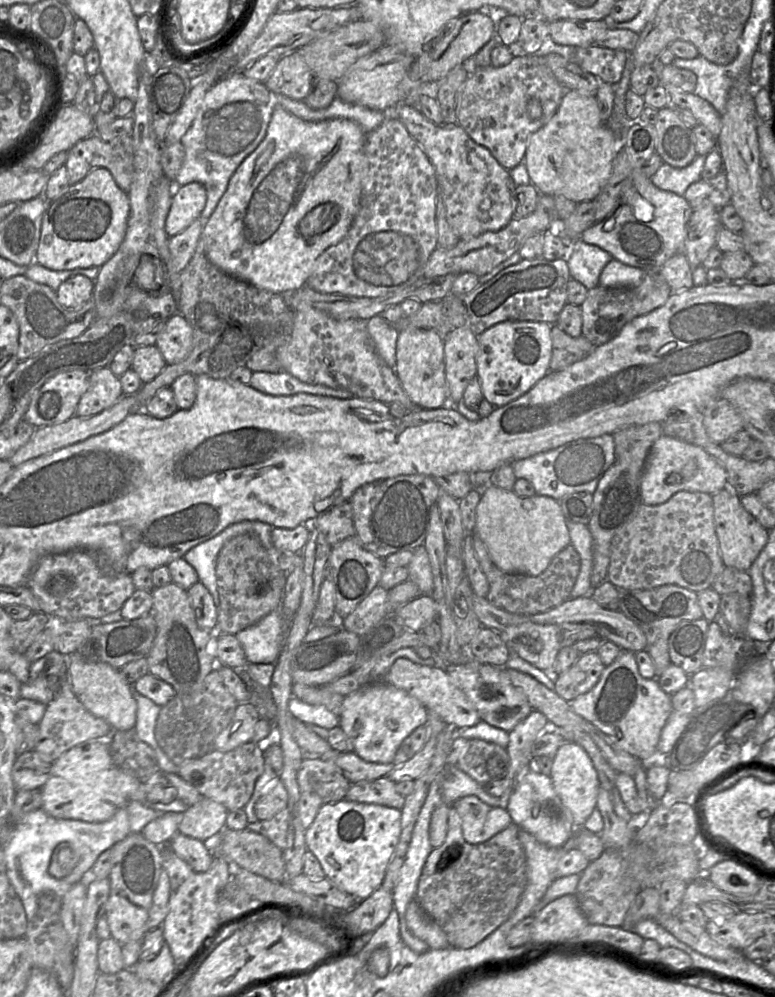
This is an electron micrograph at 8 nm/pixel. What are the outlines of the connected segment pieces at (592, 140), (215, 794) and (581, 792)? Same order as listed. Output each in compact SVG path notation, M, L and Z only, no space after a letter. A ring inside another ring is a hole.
M566 90L553 117L529 138L523 161L531 183L541 194L561 195L580 204L592 202L600 194L618 152L618 140L603 120L596 96Z
M248 742L228 752L207 751L204 755L184 761L177 774L203 797L223 804L229 812L244 809L250 800L257 779L264 772L264 752L257 743Z
M565 742L552 758L550 778L563 805L570 812L575 828L581 828L596 809L600 783L587 752L574 742Z

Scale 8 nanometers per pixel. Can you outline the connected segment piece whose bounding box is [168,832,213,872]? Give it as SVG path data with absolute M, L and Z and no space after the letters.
M178 832L170 839L168 847L187 862L195 872L206 872L211 867L213 854L200 840Z

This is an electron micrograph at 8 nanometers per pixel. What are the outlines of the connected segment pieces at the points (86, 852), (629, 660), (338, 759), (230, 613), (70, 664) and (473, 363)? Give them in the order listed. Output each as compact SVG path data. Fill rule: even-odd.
M127 805L121 807L107 821L90 823L74 819L56 819L43 809L26 813L20 821L14 836L4 850L6 872L19 896L27 920L36 914L38 897L44 891L53 891L63 898L71 886L82 880L84 874L91 870L102 852L113 847L130 834L130 821ZM65 842L75 855L75 868L64 878L52 877L48 868L54 848Z
M621 650L616 660L606 666L598 683L570 703L571 709L613 739L623 751L642 762L657 758L657 744L671 712L671 695L658 685L657 679L646 679L638 670L635 653Z
M331 749L319 759L332 760L351 784L388 777L394 768L393 763L367 762L361 759L354 751L338 752Z
M242 534L228 540L219 551L216 584L219 605L215 637L223 633L235 635L280 606L284 596L286 573L272 563L267 550L255 535Z
M75 652L65 656L72 690L85 708L94 716L106 720L113 730L133 730L136 722L136 701L132 685L123 678L119 669L103 662L85 662Z
M468 328L453 329L444 338L448 399L458 403L468 384L477 377L478 336Z

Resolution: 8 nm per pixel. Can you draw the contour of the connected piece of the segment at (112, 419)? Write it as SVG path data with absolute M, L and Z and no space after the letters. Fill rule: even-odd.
M123 395L113 406L93 416L79 417L74 415L72 418L62 423L38 427L31 438L8 460L12 466L15 467L26 460L51 453L63 447L86 440L91 436L103 433L120 423L128 415L143 411L143 409L144 407L141 407L137 395Z

